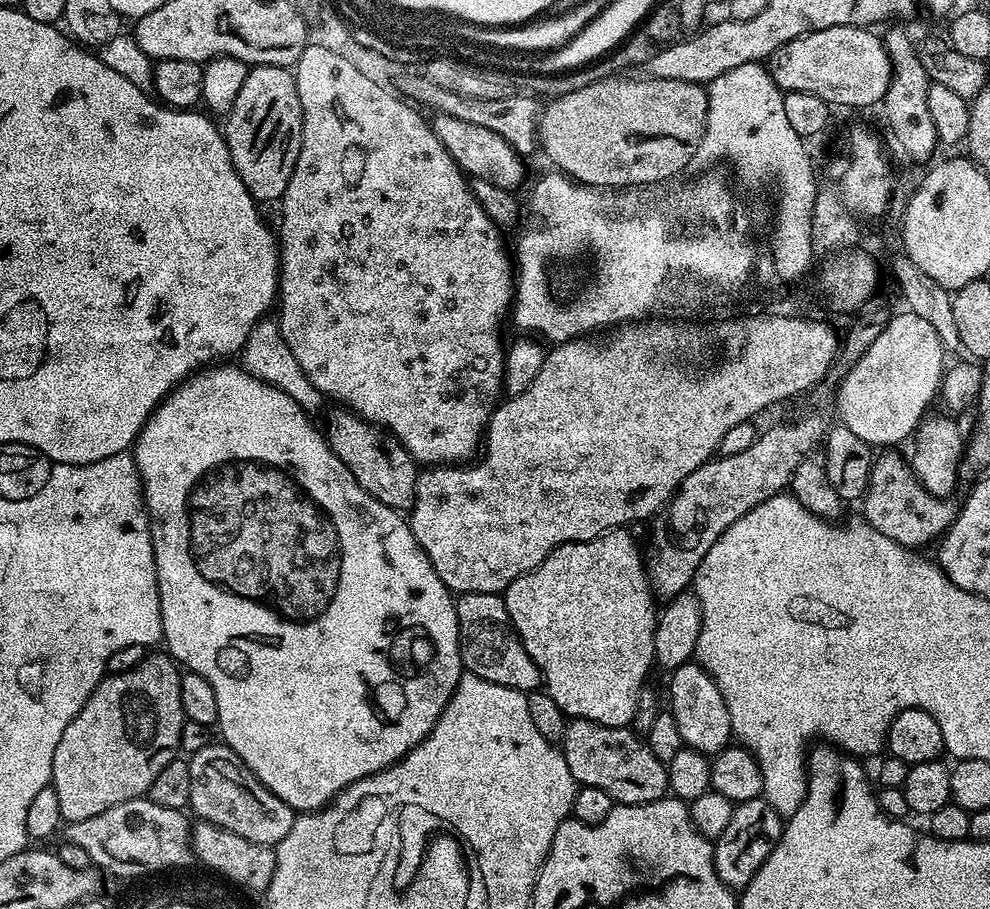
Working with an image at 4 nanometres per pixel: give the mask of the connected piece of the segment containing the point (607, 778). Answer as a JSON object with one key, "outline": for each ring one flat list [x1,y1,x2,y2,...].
{"outline":[[569,719,564,725,562,751,577,785,606,790,616,804,650,804,665,799,668,792,667,767,654,758,647,743,631,727,610,728,589,720]]}

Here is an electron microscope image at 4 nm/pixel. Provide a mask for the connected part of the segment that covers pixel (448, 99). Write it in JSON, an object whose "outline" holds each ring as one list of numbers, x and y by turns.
{"outline":[[419,71,409,72,412,73,400,80,398,92,401,97,412,102,420,100,422,104,420,106,426,110,433,108,433,113,445,112,450,114,450,118,462,118,462,122,474,122,474,126,486,126,486,130,492,130,494,134,498,134,498,138,506,138,506,142,515,152,529,154,528,152,537,151,542,108,535,95,517,94,489,100,466,98,462,94,454,94,454,90,445,90,435,82,430,82,430,78]]}

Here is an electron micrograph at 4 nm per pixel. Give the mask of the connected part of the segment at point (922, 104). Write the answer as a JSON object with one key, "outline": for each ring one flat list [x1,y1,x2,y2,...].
{"outline":[[892,26,888,33,883,33,884,49,892,63,892,77,890,86,886,90,882,101,884,116,888,119,888,128,896,139,896,144,912,160,931,161,938,149,934,122,930,119,930,105,926,103,926,94,930,79,928,71,919,61,917,43,912,42,904,26]]}

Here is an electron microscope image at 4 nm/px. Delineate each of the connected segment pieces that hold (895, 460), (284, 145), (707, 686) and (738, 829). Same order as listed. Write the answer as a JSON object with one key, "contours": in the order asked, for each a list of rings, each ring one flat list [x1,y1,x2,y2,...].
{"contours":[[[884,450,872,462,872,473,868,479,868,489,862,497,864,504,863,519,868,521,874,530,886,534,886,538,894,538,902,547,917,550,923,544,935,541,948,531,948,527,956,520,957,505,951,499,932,496,912,472,912,465,907,459,899,456,899,451]],[[269,64,249,67,246,82,234,98,234,106,222,124,224,140,238,178,258,202,279,201,294,174,298,150,302,146,302,102,298,98,296,77,288,68]],[[695,662,683,664,680,668,671,669,672,681,668,684,668,700,674,722,678,726,678,734,684,747,695,752,703,752,705,756,715,757,717,752,729,747,733,739,730,710,726,710,726,702,716,688,716,684,708,677,708,673]],[[763,798,747,800,733,807,730,822,726,830,722,830,722,834,715,837,712,850,718,878,727,889,743,890,752,881,762,862,766,862,771,854,772,845,780,841,784,826,785,821]]]}

